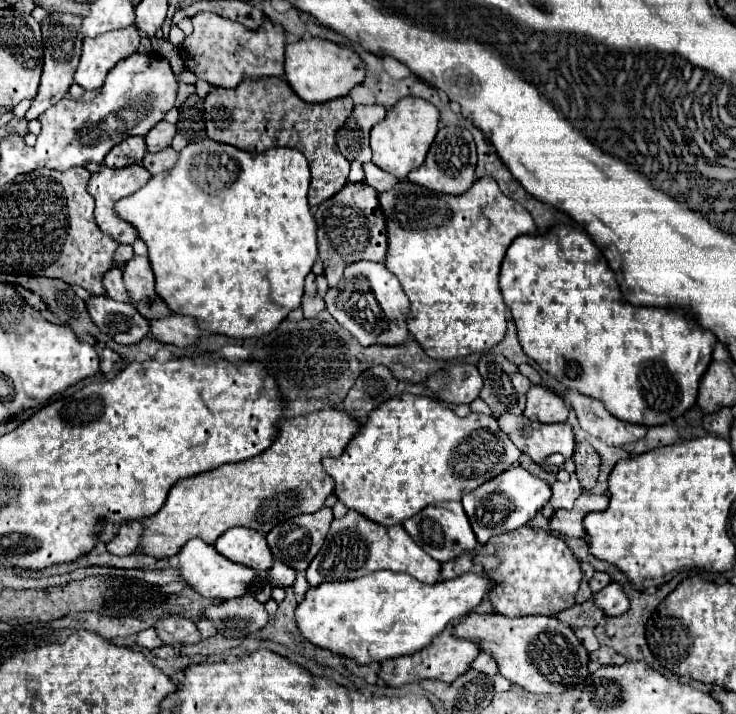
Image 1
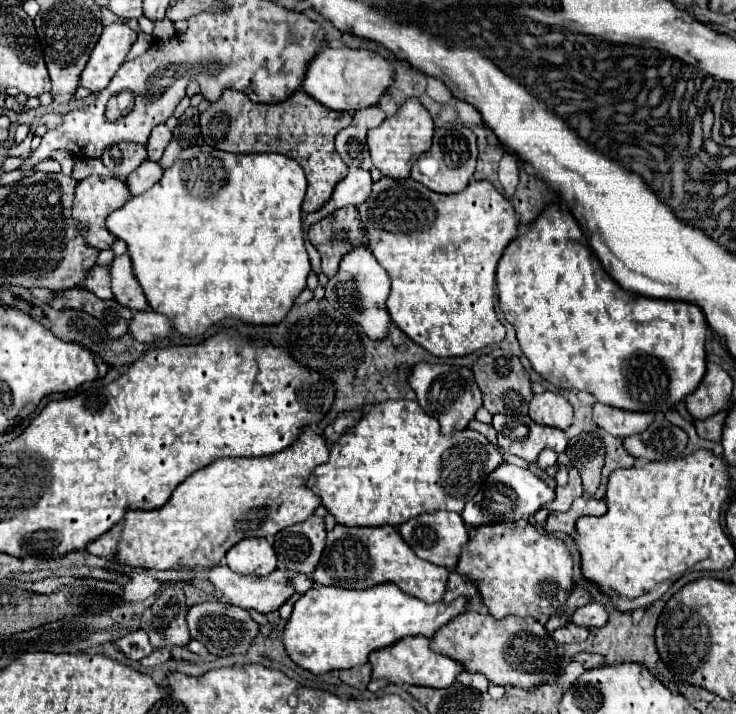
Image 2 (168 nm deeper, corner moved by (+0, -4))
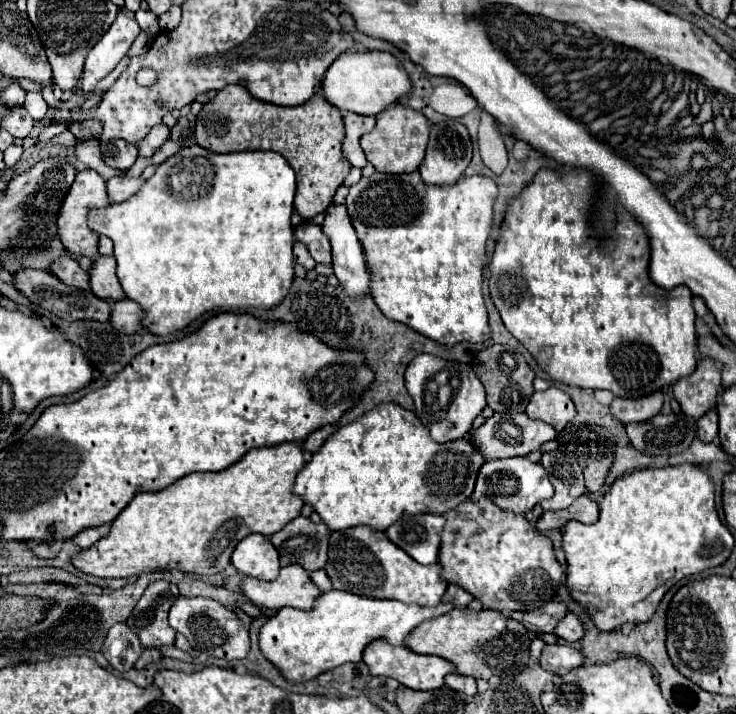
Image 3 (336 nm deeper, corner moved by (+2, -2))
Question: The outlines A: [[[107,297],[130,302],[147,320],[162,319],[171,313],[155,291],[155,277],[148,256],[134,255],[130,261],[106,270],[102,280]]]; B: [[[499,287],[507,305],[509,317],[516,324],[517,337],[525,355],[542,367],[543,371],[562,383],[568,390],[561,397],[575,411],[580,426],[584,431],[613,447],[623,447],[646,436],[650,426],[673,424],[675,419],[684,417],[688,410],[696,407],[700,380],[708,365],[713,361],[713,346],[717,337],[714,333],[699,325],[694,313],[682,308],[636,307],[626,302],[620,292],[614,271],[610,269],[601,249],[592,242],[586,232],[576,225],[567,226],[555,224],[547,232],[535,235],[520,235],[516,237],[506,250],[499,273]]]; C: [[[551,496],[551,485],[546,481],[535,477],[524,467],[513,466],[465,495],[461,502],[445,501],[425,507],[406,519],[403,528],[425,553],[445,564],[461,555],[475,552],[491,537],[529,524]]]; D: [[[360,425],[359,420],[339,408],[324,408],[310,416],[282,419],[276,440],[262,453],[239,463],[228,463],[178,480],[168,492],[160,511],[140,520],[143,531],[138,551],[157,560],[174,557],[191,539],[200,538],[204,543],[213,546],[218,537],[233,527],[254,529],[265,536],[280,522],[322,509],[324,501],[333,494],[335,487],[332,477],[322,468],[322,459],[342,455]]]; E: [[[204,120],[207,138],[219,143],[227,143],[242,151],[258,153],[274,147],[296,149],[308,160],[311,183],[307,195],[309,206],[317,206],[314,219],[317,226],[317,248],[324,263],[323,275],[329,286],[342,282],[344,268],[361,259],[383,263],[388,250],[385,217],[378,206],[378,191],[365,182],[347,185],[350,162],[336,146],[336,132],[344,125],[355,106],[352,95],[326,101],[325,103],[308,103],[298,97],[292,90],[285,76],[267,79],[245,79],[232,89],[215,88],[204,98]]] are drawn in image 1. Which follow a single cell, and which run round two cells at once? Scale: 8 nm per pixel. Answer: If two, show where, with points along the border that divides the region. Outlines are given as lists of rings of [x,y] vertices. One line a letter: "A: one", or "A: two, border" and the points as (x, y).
A: two, border (121, 265), (122, 284), (128, 294), (129, 301)
B: two, border (568, 389), (593, 396), (619, 418), (643, 423), (648, 428)
C: two, border (461, 502), (460, 504), (479, 545)
D: one
E: two, border (346, 184), (331, 196), (317, 206)

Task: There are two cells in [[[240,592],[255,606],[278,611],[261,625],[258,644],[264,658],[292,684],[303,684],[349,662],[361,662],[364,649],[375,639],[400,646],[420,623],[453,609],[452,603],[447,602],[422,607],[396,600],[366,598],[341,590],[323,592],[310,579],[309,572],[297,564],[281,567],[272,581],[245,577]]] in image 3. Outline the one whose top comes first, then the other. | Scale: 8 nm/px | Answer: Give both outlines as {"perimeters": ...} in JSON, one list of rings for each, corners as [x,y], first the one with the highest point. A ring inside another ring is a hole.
{"perimeters":[[[[297,564],[281,567],[276,579],[261,581],[255,577],[245,577],[240,591],[251,603],[261,609],[292,607],[312,610],[317,596],[323,591],[310,579],[309,572]]],[[[331,590],[317,596],[312,610],[281,607],[274,617],[269,617],[261,625],[258,644],[264,658],[278,669],[286,681],[303,684],[343,664],[361,662],[364,649],[375,639],[384,639],[394,646],[402,645],[420,623],[436,619],[452,609],[452,603],[447,602],[422,607]]]]}

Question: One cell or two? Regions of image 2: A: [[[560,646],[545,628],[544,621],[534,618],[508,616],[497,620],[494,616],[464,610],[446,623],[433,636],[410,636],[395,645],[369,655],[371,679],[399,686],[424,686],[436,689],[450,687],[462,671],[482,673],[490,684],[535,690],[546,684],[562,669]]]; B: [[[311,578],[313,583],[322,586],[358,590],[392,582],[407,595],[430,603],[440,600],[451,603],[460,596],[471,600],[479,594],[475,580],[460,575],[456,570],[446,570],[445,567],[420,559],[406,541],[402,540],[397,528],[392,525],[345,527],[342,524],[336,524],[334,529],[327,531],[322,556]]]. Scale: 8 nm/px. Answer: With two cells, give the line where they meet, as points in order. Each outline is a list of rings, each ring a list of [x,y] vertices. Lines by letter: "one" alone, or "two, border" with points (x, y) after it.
A: two, border (431, 638), (430, 647), (433, 650), (454, 657), (464, 670)
B: two, border (449, 570), (442, 596), (443, 599)

